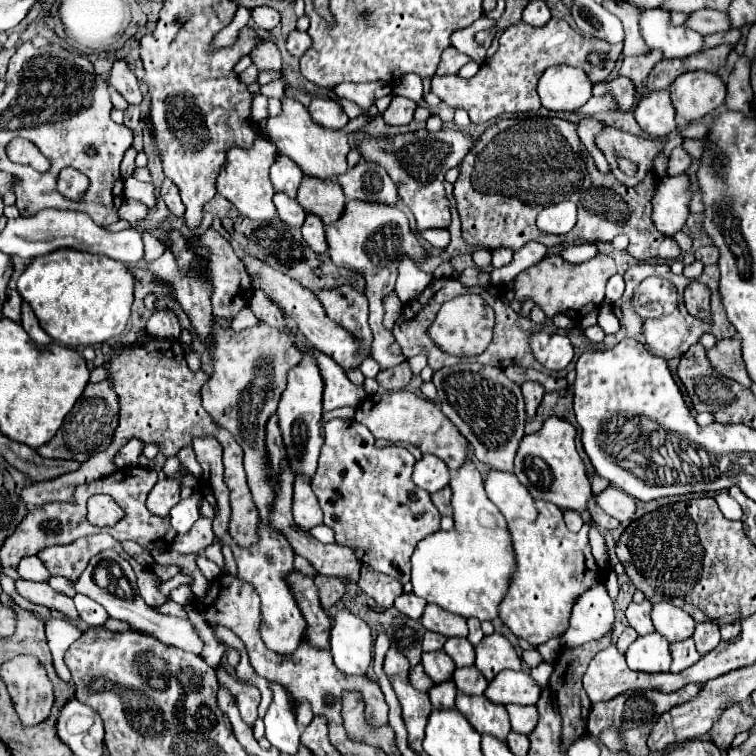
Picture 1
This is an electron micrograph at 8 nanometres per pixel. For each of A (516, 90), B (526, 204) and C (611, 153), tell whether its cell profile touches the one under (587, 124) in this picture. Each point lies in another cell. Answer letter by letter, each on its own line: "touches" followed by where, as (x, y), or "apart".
A: apart
B: touches (588, 152)
C: touches (599, 147)

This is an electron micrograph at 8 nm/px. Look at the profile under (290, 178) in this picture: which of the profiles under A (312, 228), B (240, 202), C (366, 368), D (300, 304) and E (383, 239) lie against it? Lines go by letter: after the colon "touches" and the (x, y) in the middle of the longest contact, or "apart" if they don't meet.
A: apart
B: touches (269, 175)
C: apart
D: apart
E: apart

